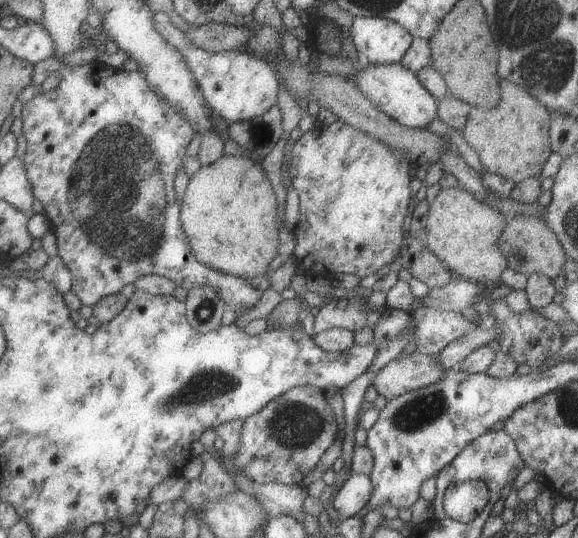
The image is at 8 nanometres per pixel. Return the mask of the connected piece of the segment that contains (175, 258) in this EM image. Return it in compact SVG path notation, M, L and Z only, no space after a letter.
M56 55L47 58L35 65L34 82L35 87L40 87L45 84L45 80L55 74L55 70L62 75L60 83L48 92L37 93L30 101L27 101L24 106L22 120L23 120L23 133L27 140L27 150L24 156L24 161L27 165L27 172L31 179L31 184L34 186L35 196L44 205L43 212L48 216L48 219L52 222L52 230L57 238L58 254L65 264L73 270L73 276L75 276L75 282L73 282L72 292L81 300L83 305L91 305L94 307L98 304L102 298L111 296L121 292L127 284L137 282L139 278L143 278L145 275L163 275L170 278L188 291L203 288L203 286L211 286L215 290L219 290L221 298L225 300L227 306L234 307L235 309L243 308L249 309L263 296L263 291L257 290L251 279L244 279L243 277L233 276L225 274L220 270L215 270L210 266L199 262L199 259L195 256L195 251L190 245L190 238L187 236L187 230L183 230L182 220L182 201L177 198L175 194L175 178L177 178L177 172L179 172L179 166L182 166L183 158L187 154L187 148L189 144L193 142L195 138L195 126L191 124L190 119L180 111L178 107L171 106L170 102L167 102L163 95L160 95L158 91L151 88L150 82L147 82L146 74L138 71L125 71L107 64L102 63L99 60L92 61L88 64L80 66L69 66L63 64Z

